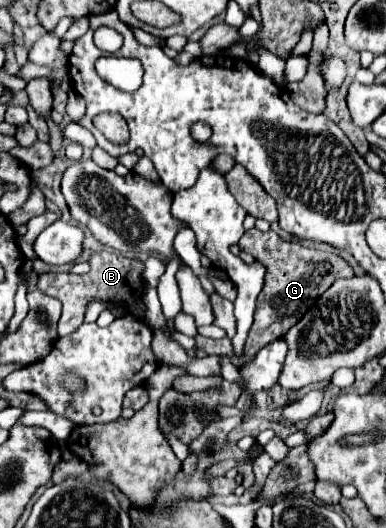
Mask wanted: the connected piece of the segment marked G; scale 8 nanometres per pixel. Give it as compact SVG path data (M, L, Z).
M251 228L245 232L245 236L239 240L239 248L243 252L249 252L255 260L265 264L267 276L265 276L265 286L257 298L257 310L255 310L255 320L249 330L247 342L243 356L237 356L233 352L233 344L229 338L225 338L225 348L227 348L227 358L235 364L247 364L257 356L257 352L267 346L273 340L279 340L287 334L291 326L295 326L303 314L315 304L315 300L337 280L337 278L351 278L353 268L349 266L347 260L343 260L335 252L325 252L317 248L305 248L297 242L287 242L273 230L261 232L257 228Z

